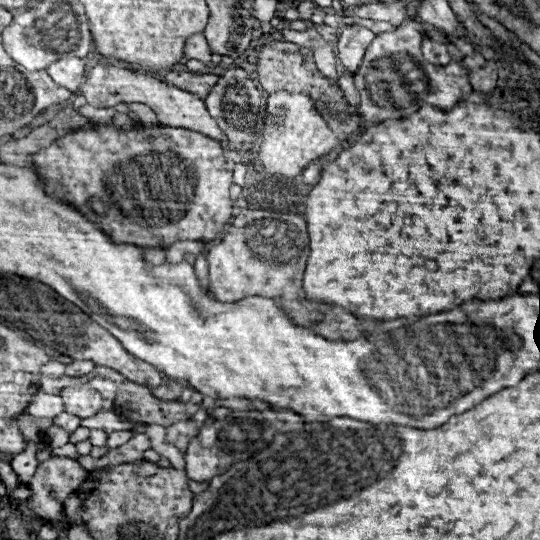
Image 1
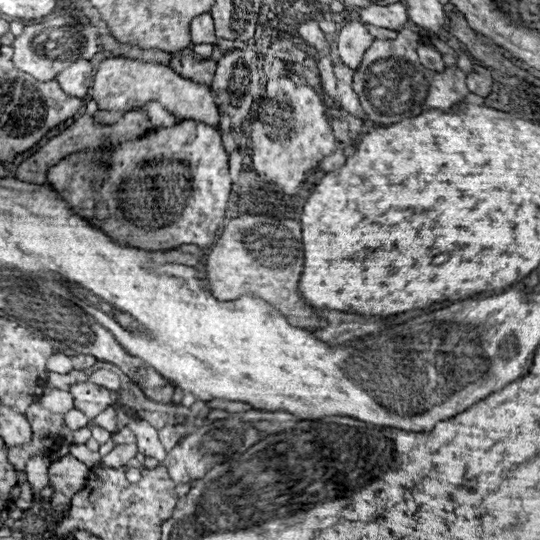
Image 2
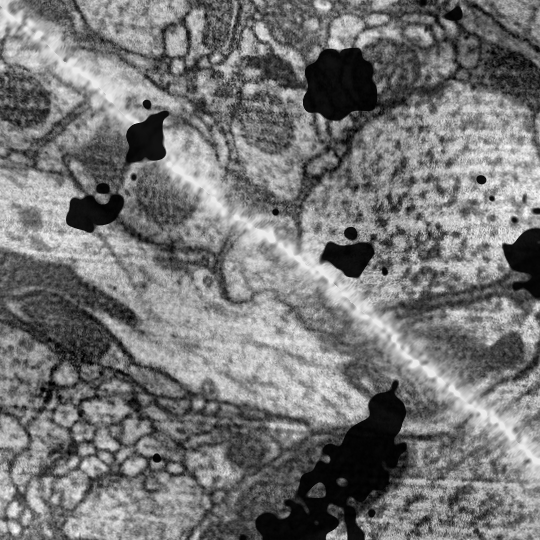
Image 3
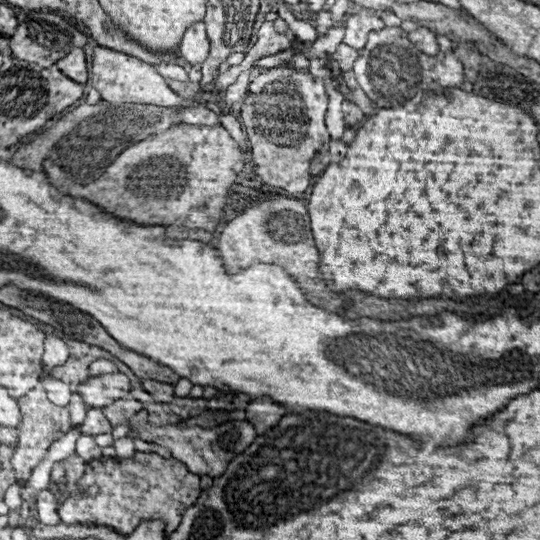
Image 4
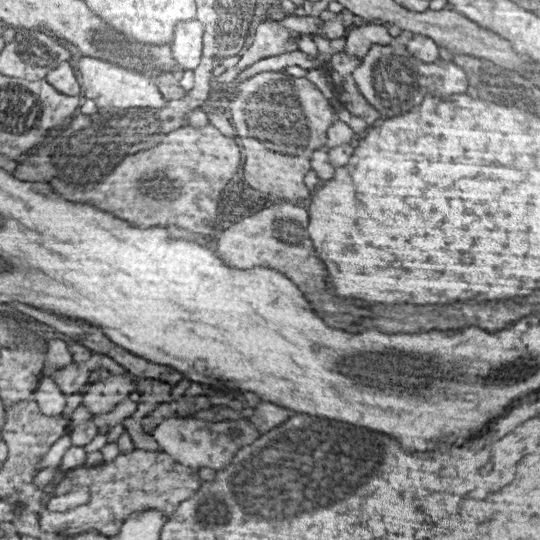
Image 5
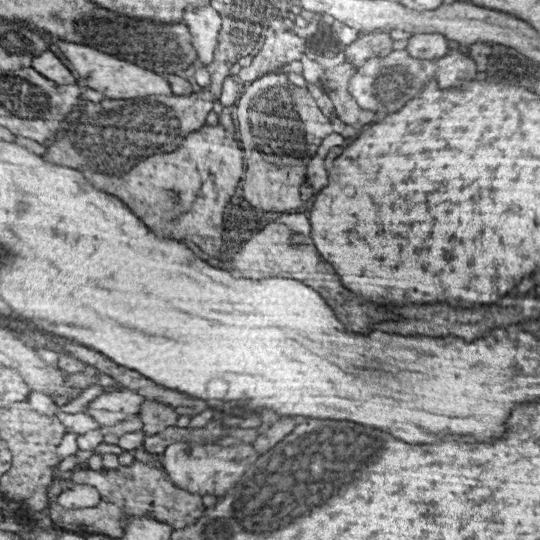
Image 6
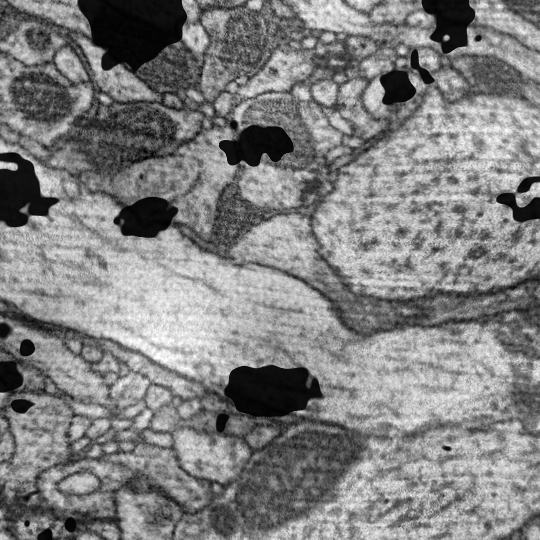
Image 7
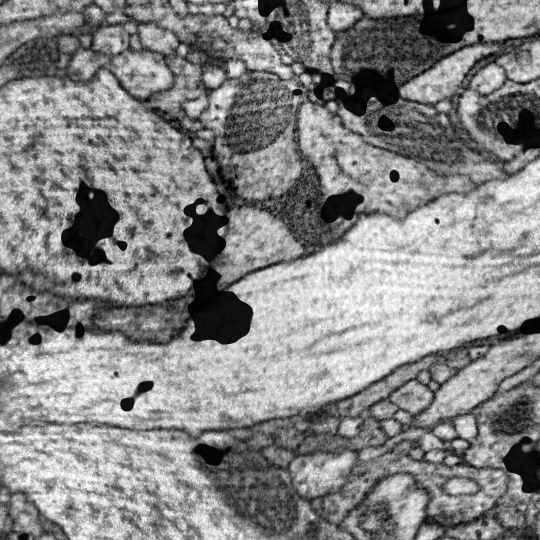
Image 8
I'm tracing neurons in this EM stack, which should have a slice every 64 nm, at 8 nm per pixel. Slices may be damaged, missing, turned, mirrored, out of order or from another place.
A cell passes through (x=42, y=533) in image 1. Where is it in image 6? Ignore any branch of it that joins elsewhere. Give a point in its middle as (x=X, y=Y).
(x=141, y=491)

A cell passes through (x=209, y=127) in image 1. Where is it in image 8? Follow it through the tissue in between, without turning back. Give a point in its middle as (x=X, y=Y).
(x=438, y=85)

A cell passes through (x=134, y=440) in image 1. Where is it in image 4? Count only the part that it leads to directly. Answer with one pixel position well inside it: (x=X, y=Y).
(x=125, y=449)

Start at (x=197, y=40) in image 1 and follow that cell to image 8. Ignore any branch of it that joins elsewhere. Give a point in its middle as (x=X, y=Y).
(x=341, y=16)

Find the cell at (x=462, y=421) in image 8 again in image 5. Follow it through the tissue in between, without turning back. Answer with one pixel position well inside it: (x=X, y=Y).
(x=52, y=459)

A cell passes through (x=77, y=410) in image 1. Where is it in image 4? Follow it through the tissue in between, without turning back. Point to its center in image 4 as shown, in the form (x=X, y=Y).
(x=100, y=392)

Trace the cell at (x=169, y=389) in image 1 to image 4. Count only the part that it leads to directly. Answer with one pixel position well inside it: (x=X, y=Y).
(x=159, y=392)

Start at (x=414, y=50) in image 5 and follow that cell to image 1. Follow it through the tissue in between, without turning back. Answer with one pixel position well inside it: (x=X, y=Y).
(x=436, y=53)

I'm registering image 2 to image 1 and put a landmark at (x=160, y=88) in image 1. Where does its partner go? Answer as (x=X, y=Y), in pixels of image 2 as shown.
(x=168, y=76)

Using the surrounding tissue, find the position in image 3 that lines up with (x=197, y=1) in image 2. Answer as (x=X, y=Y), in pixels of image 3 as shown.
(x=170, y=12)

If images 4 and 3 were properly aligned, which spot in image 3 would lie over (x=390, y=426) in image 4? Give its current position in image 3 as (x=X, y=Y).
(x=404, y=435)

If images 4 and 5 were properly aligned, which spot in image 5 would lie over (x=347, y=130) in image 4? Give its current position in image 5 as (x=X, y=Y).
(x=350, y=138)

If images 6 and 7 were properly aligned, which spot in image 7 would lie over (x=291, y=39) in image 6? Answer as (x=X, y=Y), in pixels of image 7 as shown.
(x=296, y=59)

